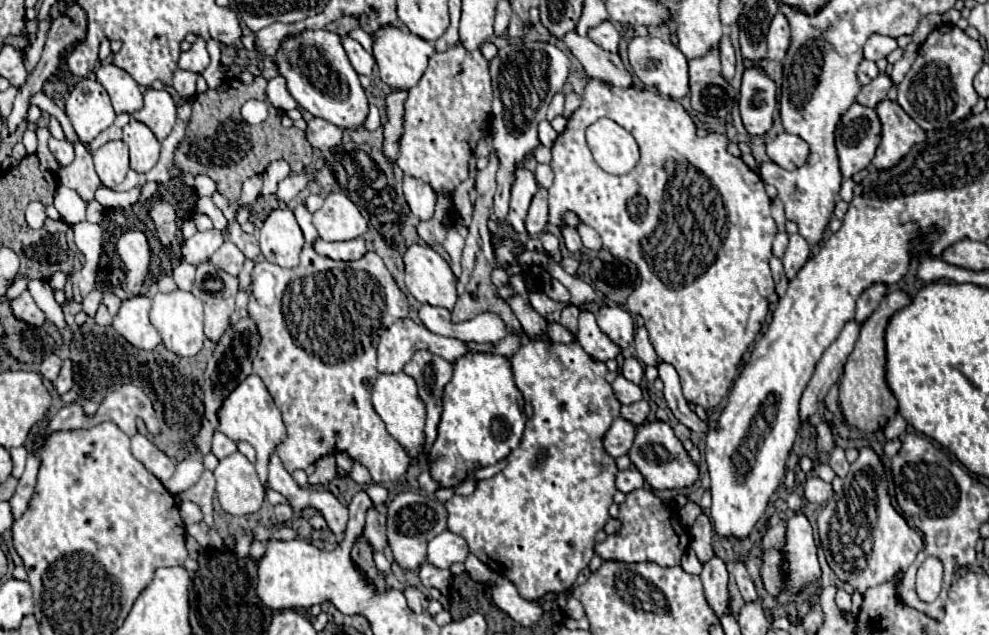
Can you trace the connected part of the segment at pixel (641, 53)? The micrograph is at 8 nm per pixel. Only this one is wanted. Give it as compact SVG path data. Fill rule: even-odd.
M634 37L628 45L628 61L634 73L642 79L646 87L656 87L660 95L668 95L674 101L688 95L688 59L676 45L666 43L658 37Z

